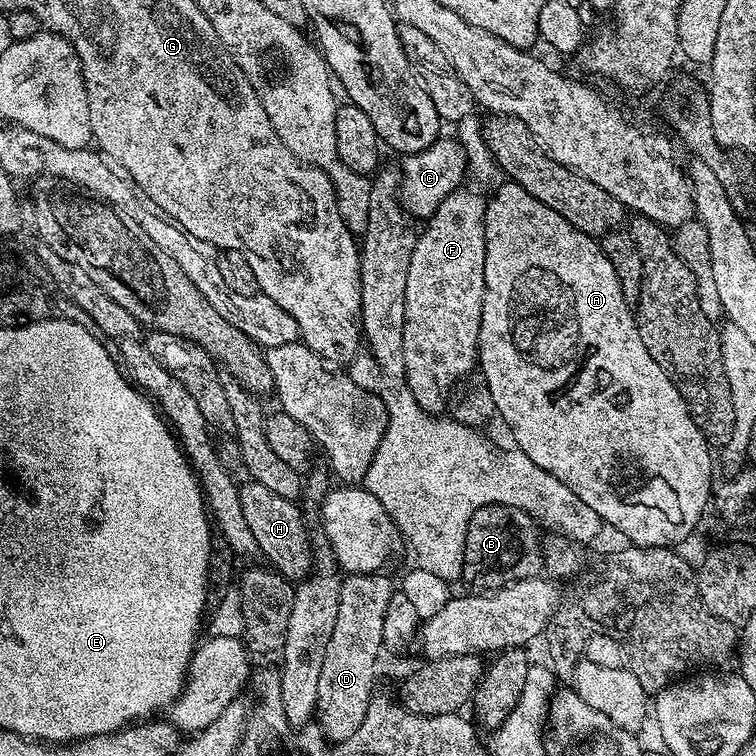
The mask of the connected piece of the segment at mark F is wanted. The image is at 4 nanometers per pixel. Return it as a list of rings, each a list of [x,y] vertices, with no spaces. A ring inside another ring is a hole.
[[[468,186],[459,187],[426,220],[428,229],[417,235],[414,258],[410,258],[410,274],[406,274],[406,318],[402,330],[402,354],[406,358],[404,380],[418,406],[429,414],[443,413],[449,407],[448,395],[452,387],[471,377],[478,364],[482,302],[486,290],[487,209],[486,196],[471,192]]]

